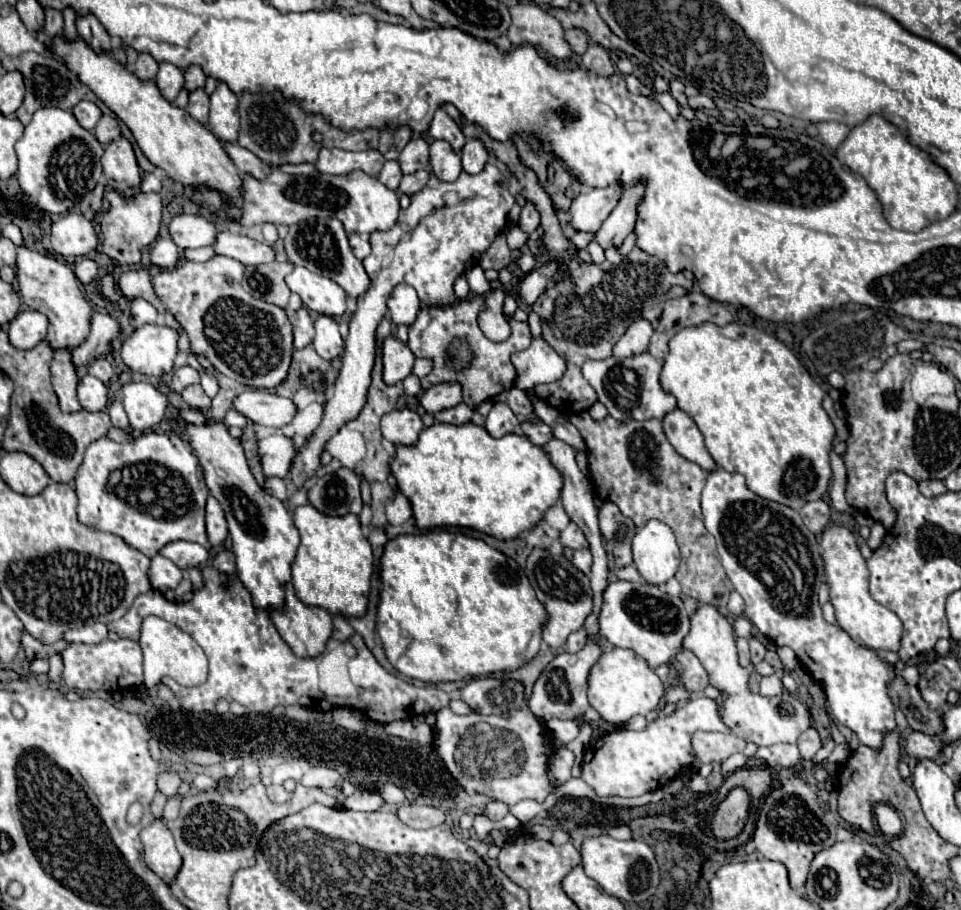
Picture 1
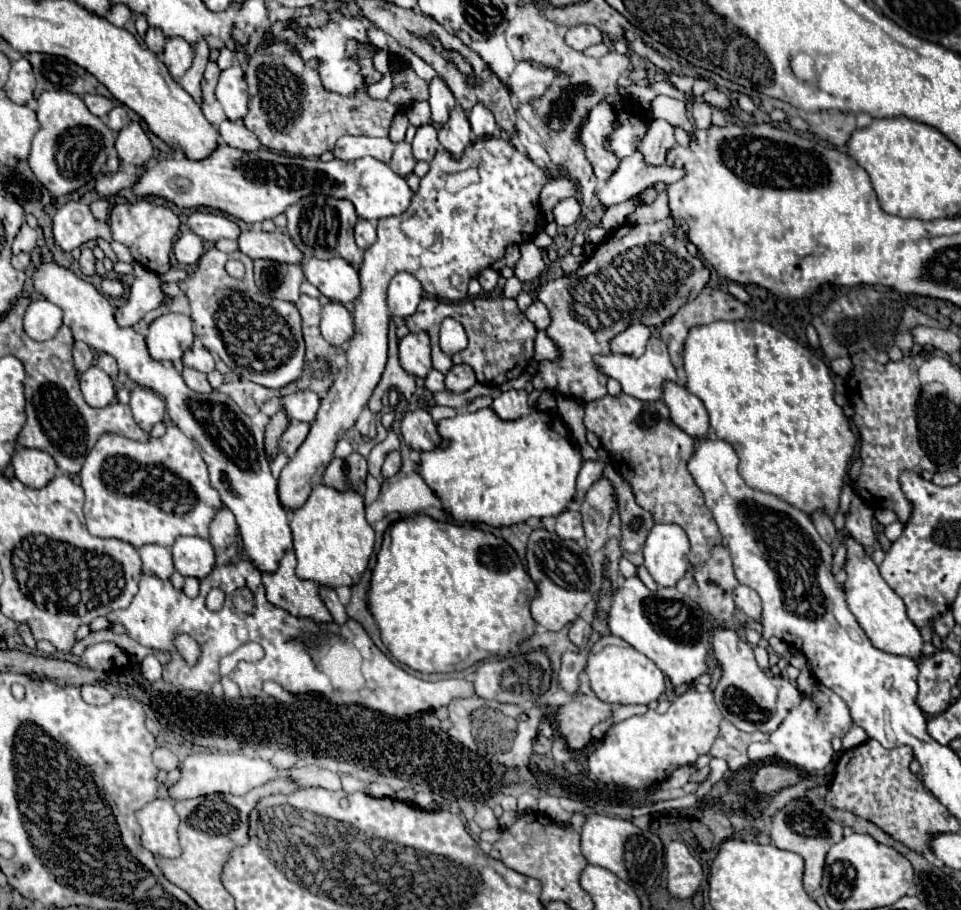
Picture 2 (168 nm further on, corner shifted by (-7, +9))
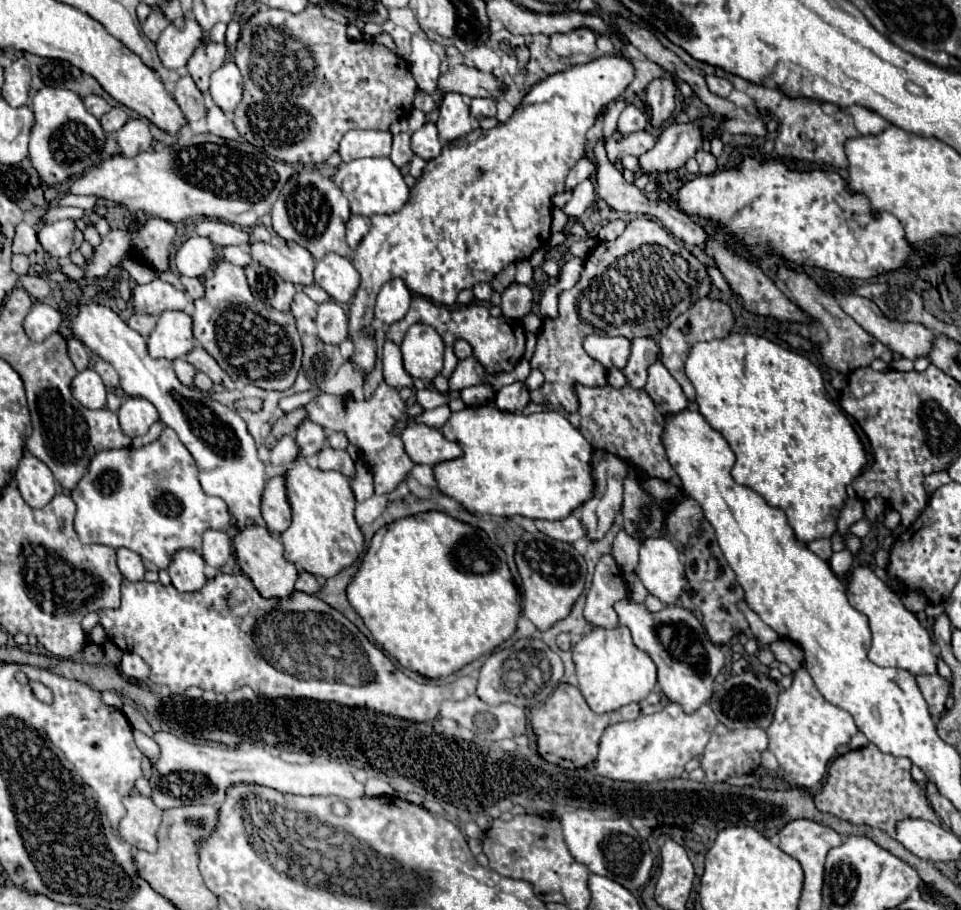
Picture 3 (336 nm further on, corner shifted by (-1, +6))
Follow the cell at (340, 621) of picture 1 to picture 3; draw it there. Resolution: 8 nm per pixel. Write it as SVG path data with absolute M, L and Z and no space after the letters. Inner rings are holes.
M300 571L298 573L298 579L296 579L296 589L298 591L304 591L308 595L314 595L314 593L318 593L324 583L324 578L310 575L306 571Z

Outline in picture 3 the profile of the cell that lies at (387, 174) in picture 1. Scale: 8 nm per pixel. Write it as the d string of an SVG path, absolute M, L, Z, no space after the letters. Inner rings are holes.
M400 133L394 137L394 145L392 145L392 153L390 159L396 167L406 165L412 159L412 149L410 149L410 133Z

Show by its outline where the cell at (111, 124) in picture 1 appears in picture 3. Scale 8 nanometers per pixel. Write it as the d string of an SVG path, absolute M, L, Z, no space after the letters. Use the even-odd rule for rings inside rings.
M114 107L114 109L110 109L106 115L100 117L102 129L104 129L106 133L114 133L114 131L118 131L126 121L128 121L128 115L126 115L124 109L120 109L120 107Z

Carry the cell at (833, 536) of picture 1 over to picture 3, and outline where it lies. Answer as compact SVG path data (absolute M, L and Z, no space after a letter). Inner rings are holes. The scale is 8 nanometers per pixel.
M856 567L848 575L848 599L852 607L856 607L860 613L868 617L870 631L872 631L872 647L868 651L870 661L874 661L880 667L898 667L912 675L934 675L938 657L932 653L932 641L928 631L922 627L922 623L916 619L914 613L910 613L900 597L874 575L874 571L866 567Z

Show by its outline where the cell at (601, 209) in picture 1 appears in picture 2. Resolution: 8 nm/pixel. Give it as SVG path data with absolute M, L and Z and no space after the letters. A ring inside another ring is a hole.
M634 152L632 156L620 160L620 166L614 170L610 180L598 186L596 196L602 208L610 208L630 200L632 196L640 194L644 188L656 182L672 184L682 176L684 176L684 170L676 170L668 166L660 166L660 168L648 166L644 164L640 152Z

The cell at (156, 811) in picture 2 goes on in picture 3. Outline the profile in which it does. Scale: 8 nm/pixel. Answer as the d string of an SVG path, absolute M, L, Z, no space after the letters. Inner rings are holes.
M132 793L124 799L126 815L118 823L120 837L132 847L154 853L156 851L156 831L162 821L162 811L152 803L150 797Z

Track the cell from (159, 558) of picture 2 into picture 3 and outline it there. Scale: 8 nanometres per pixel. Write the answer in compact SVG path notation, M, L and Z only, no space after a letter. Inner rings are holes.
M120 547L120 549L116 549L116 563L118 563L118 569L124 575L124 579L128 579L128 581L142 581L144 579L146 569L144 569L144 563L138 553Z

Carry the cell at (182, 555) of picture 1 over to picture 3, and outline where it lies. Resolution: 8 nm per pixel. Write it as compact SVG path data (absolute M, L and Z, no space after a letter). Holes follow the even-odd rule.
M178 551L172 565L168 567L172 585L178 591L198 591L206 583L204 559L196 551Z

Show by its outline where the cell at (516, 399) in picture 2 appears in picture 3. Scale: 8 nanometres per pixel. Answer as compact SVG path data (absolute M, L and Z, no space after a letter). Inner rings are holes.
M524 381L506 385L496 395L496 407L500 411L510 411L510 413L522 411L528 405L528 401L530 401L530 391L526 389Z

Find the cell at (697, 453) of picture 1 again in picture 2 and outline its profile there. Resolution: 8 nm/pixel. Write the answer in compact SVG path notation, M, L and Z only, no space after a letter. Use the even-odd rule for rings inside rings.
M664 382L664 404L670 410L670 420L686 434L704 440L710 434L708 412L700 398L686 392L682 384Z

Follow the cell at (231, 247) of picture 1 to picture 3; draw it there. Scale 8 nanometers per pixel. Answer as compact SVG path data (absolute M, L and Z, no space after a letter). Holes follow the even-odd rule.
M274 235L268 243L252 243L250 255L260 265L276 271L284 281L300 287L314 285L314 257L298 243Z

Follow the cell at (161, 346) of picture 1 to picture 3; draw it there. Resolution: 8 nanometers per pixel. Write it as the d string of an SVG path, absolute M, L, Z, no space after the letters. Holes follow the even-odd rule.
M164 311L148 339L150 355L170 361L184 357L194 349L194 345L196 339L192 335L192 317L184 311Z

